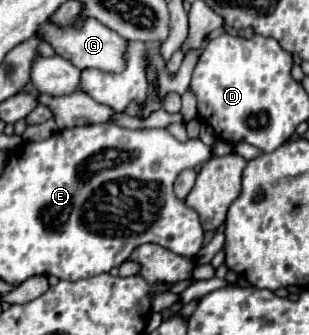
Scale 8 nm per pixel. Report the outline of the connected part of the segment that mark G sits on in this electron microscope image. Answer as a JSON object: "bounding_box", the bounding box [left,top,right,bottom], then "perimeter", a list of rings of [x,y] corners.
{"bounding_box":[36,19,126,73],"perimeter":[[[50,19],[46,23],[42,23],[36,31],[36,35],[42,41],[48,41],[54,49],[56,55],[68,59],[70,63],[74,63],[78,69],[88,69],[88,67],[96,67],[100,71],[108,71],[108,73],[118,73],[124,67],[124,51],[126,51],[126,39],[122,39],[118,33],[110,31],[106,25],[98,23],[96,19],[84,19],[80,27],[74,25],[66,25],[60,27],[56,23],[52,23]]]}

